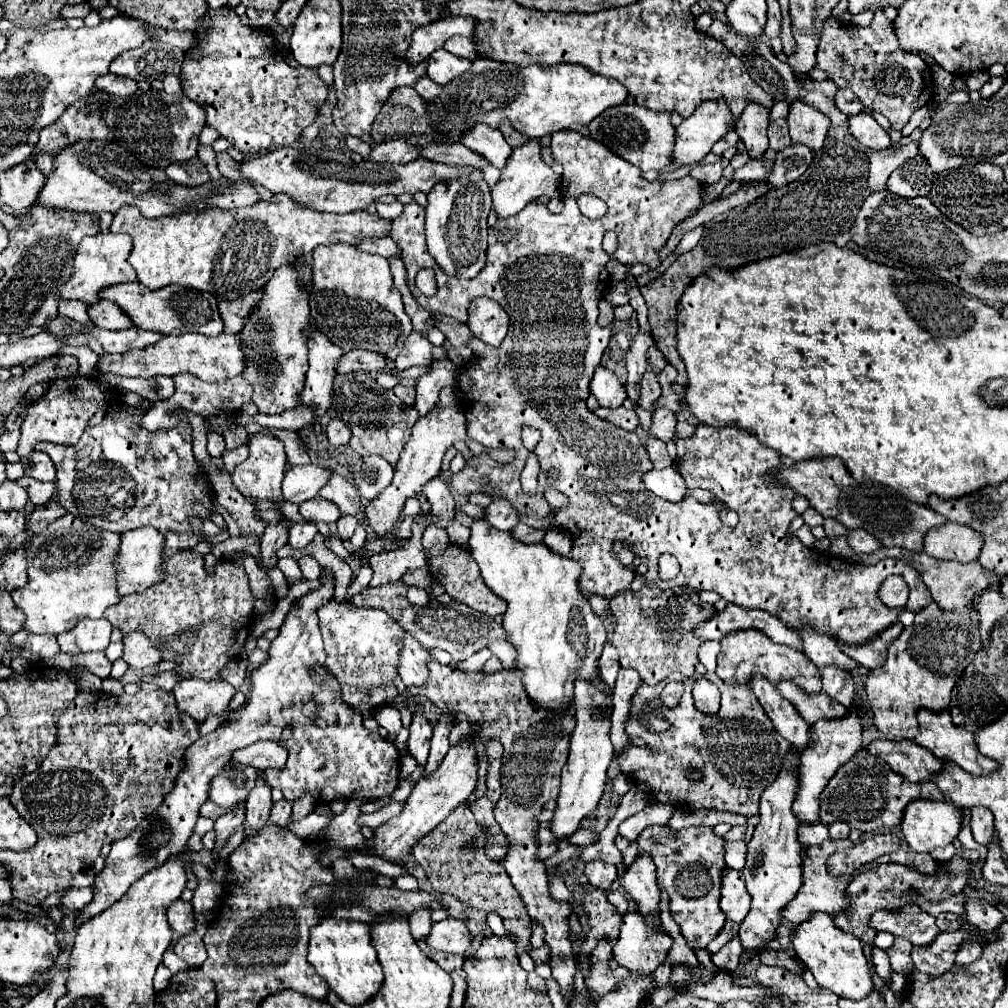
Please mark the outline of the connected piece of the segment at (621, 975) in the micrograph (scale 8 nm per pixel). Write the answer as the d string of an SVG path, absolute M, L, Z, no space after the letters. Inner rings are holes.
M601 939L597 949L591 955L591 965L585 975L585 987L595 995L595 1001L613 991L617 983L621 983L625 977L629 977L629 971L615 963L613 949L607 939Z

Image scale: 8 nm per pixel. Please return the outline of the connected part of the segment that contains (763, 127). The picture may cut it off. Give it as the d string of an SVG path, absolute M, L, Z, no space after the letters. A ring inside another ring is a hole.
M749 105L737 119L737 135L745 143L745 149L751 159L761 159L767 147L767 125L769 125L769 109L761 105Z

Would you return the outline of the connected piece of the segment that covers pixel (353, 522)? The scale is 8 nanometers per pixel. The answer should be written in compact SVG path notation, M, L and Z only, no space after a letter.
M341 515L341 519L337 521L337 533L341 541L349 541L353 531L357 527L357 519L353 515Z

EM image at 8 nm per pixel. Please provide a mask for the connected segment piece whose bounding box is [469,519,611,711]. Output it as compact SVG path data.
M485 519L473 521L469 545L485 585L507 601L503 629L517 651L515 669L523 673L521 681L531 703L547 711L565 711L573 705L573 687L579 679L593 683L603 695L611 695L597 671L607 631L577 587L581 565L551 553L545 543L517 543L507 531L497 531Z

